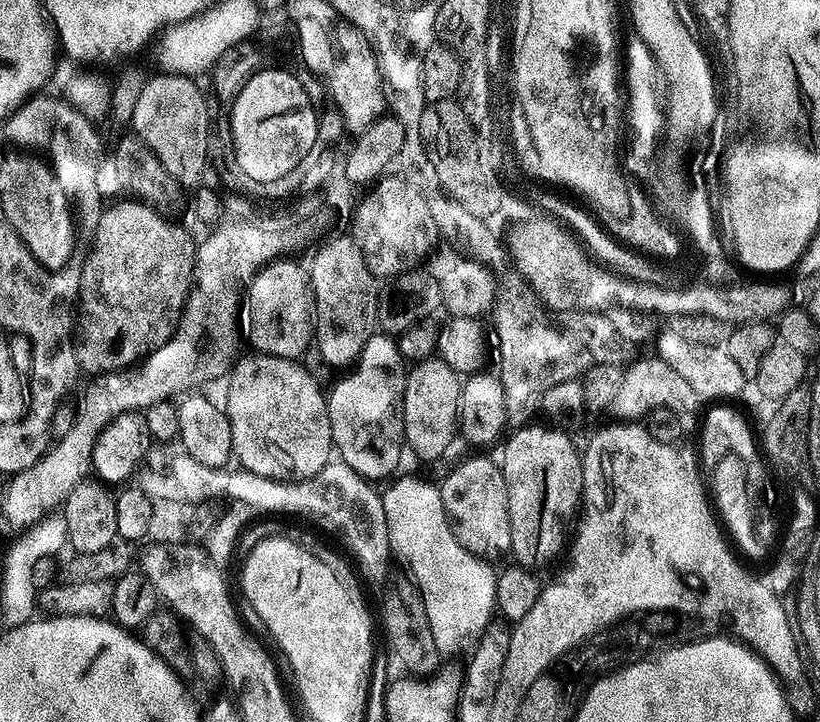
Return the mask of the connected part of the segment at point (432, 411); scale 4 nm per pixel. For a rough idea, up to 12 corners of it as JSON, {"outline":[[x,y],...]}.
{"outline":[[433,358],[404,382],[404,439],[418,459],[457,439],[461,373]]}

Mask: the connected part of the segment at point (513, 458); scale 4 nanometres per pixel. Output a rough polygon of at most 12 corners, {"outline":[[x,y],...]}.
{"outline":[[532,424],[507,437],[515,563],[566,548],[583,499],[579,447]]}

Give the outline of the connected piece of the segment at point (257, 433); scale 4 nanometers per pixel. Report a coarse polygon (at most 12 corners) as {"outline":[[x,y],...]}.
{"outline":[[237,359],[226,411],[241,469],[306,480],[334,456],[303,363]]}

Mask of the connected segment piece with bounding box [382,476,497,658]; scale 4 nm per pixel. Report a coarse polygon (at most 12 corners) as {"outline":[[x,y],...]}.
{"outline":[[435,483],[383,489],[441,657],[493,623],[497,569],[460,544]]}

